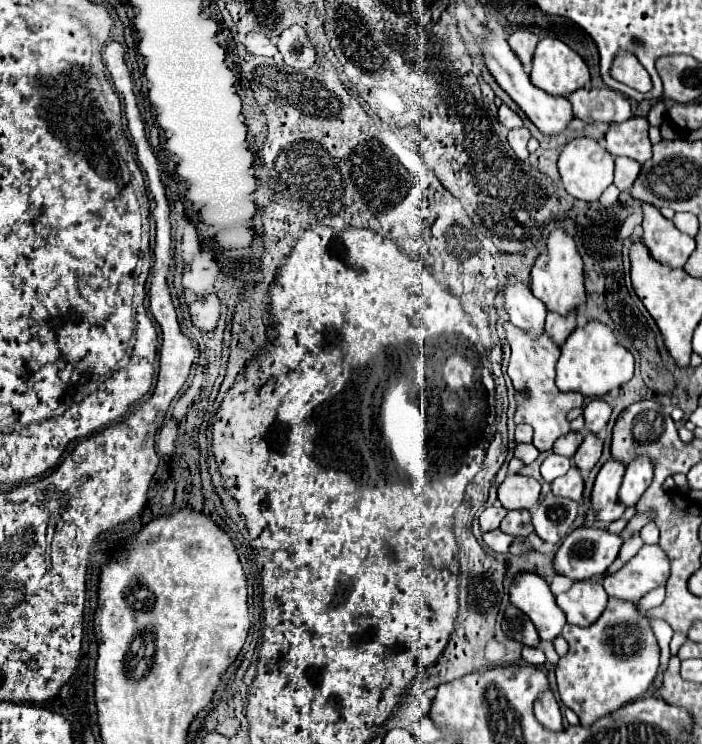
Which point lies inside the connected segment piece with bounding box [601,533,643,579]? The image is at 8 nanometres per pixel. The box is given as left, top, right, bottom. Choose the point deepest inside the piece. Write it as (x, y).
(633, 544)

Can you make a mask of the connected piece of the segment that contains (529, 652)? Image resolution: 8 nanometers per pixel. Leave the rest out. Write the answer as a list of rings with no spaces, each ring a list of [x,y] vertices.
[[[523,646],[522,659],[530,665],[540,666],[546,662],[546,656],[539,648]]]

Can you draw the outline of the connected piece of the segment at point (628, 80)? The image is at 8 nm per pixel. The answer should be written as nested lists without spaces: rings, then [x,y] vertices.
[[[621,51],[615,55],[611,65],[611,77],[625,83],[625,85],[639,85],[641,73],[647,73],[639,59],[631,51]]]

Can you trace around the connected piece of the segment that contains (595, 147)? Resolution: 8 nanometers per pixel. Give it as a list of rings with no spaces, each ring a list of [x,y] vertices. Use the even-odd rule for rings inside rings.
[[[573,139],[563,147],[559,155],[559,173],[567,193],[581,201],[597,201],[601,193],[613,183],[613,155],[595,139]]]

